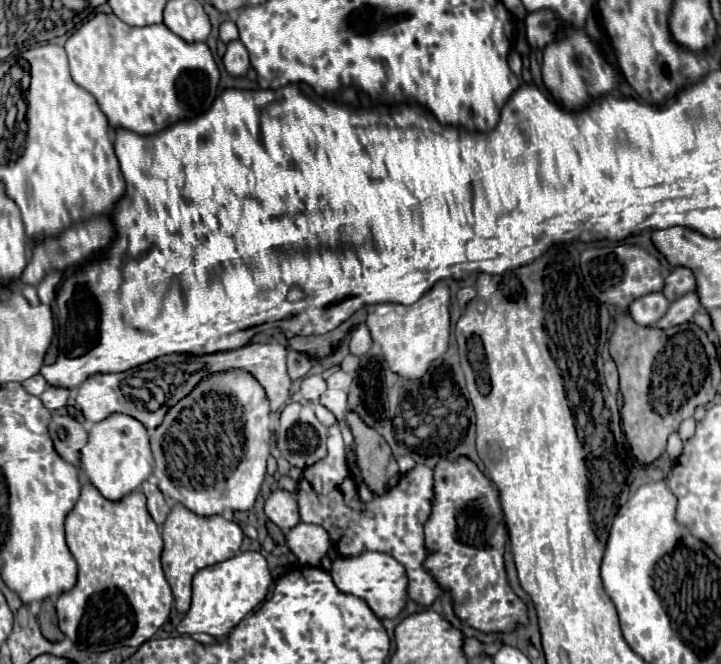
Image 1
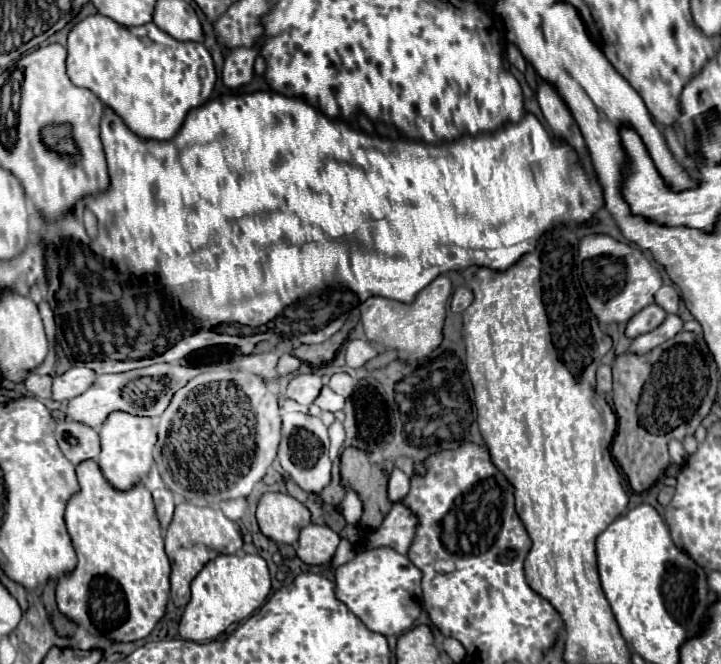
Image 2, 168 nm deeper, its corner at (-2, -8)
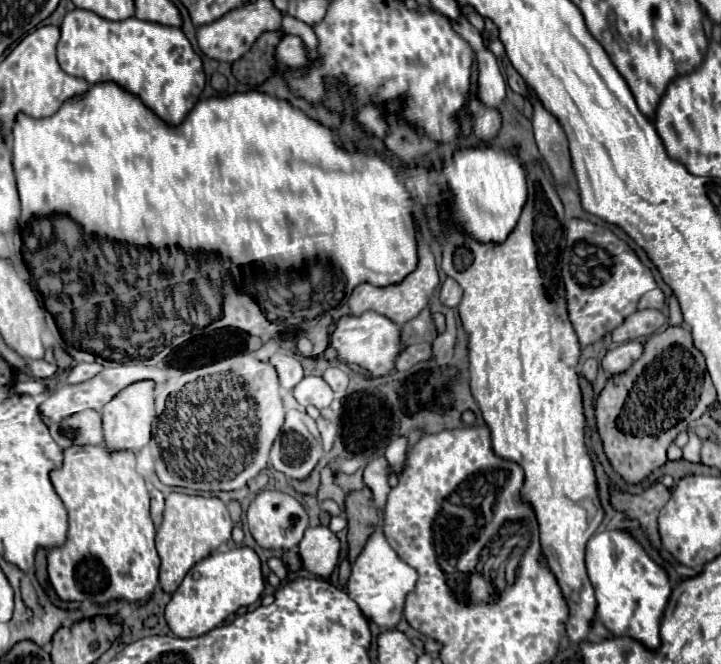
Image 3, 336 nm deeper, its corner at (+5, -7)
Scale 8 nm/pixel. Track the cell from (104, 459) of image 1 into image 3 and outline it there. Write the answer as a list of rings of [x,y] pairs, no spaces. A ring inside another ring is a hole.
[[[144,379],[144,381],[136,381],[128,387],[124,387],[124,391],[120,391],[120,395],[112,397],[112,401],[108,401],[102,407],[102,425],[104,425],[104,445],[106,449],[128,449],[128,451],[140,451],[144,445],[148,445],[150,441],[150,425],[154,421],[154,383]]]

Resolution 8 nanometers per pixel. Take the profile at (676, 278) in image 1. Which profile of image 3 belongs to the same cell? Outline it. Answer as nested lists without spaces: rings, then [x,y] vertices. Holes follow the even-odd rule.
[[[652,289],[640,299],[638,309],[662,309],[662,305],[664,305],[664,293],[660,289]]]

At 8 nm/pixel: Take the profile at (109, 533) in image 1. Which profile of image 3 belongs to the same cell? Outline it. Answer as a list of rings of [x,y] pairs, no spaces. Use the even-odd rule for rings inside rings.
[[[66,447],[60,469],[50,471],[52,485],[68,509],[68,537],[62,547],[48,551],[48,577],[62,601],[82,601],[92,597],[104,603],[114,597],[130,601],[146,601],[156,583],[160,557],[154,547],[154,525],[150,519],[150,495],[144,477],[136,471],[136,455],[132,451],[108,451],[106,447]]]

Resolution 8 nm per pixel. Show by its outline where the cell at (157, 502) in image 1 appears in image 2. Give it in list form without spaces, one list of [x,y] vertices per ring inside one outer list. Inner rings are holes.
[[[153,490],[153,500],[155,500],[155,510],[157,510],[157,518],[161,522],[161,528],[165,530],[171,522],[173,516],[173,494],[169,490]]]

